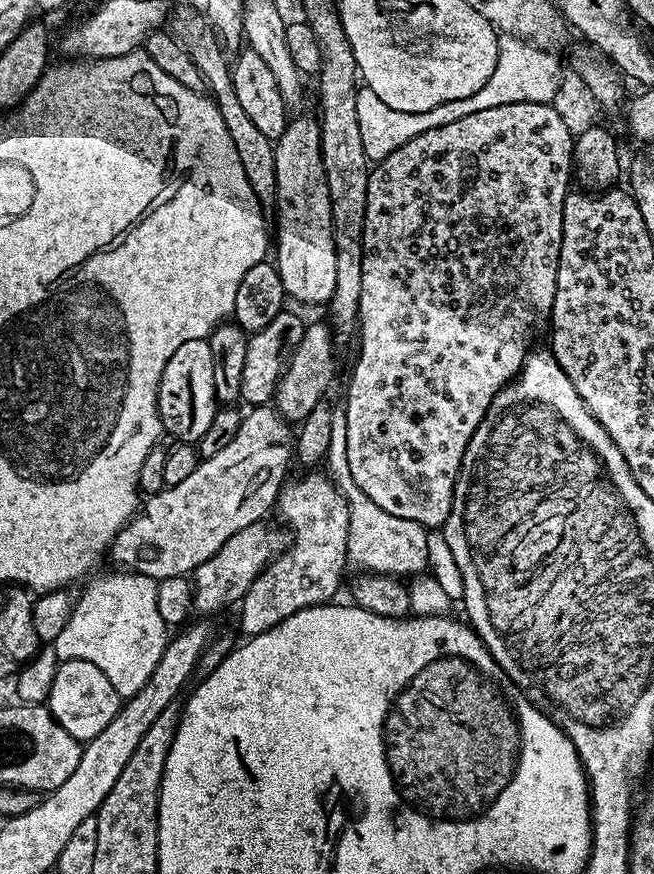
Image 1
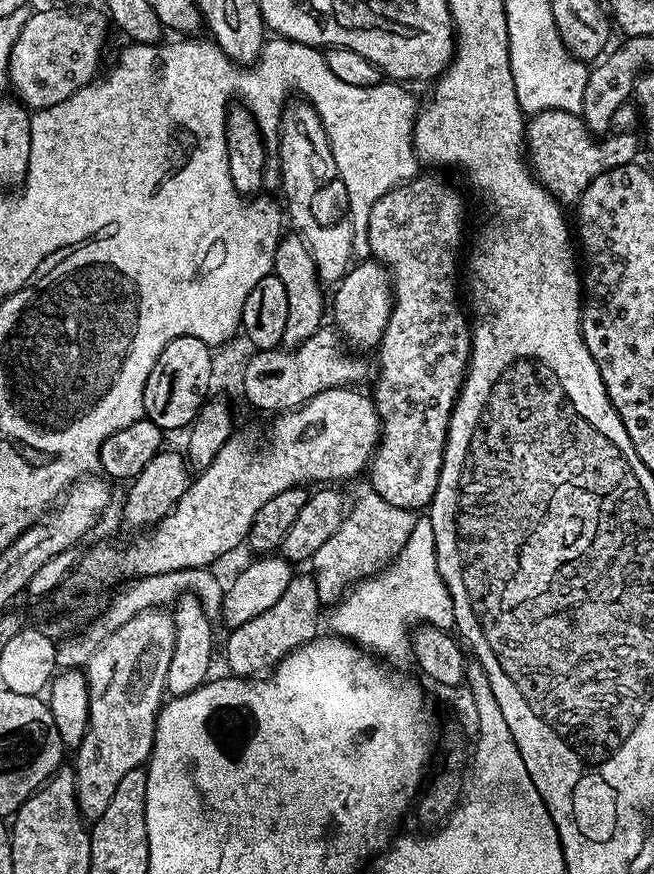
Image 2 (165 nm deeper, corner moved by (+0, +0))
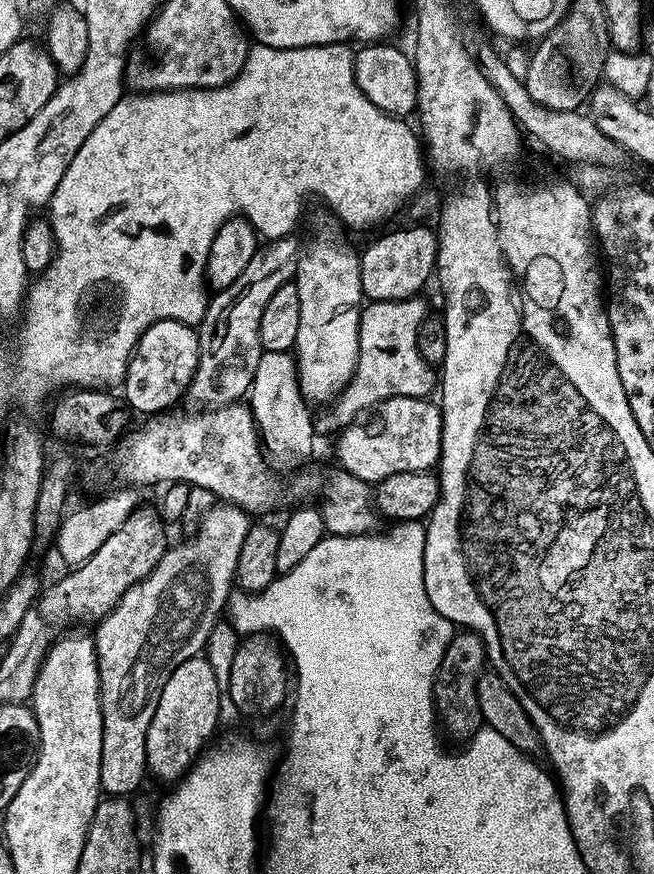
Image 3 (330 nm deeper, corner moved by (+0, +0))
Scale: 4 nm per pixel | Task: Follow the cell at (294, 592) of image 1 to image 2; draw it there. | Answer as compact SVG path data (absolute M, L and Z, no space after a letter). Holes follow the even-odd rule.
M293 575L290 586L282 593L282 598L258 614L258 618L250 618L242 626L231 629L227 633L228 645L224 648L224 656L228 659L227 671L241 678L256 678L276 667L285 660L294 649L316 639L320 624L322 605L319 600L318 586L311 575Z

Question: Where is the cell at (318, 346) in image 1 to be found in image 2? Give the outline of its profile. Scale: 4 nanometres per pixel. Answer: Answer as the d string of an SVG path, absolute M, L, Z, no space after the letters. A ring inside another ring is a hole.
M379 262L367 263L349 267L343 280L335 285L336 297L330 300L330 316L336 319L334 327L347 343L349 340L356 348L375 349L392 313L392 289L384 265Z

